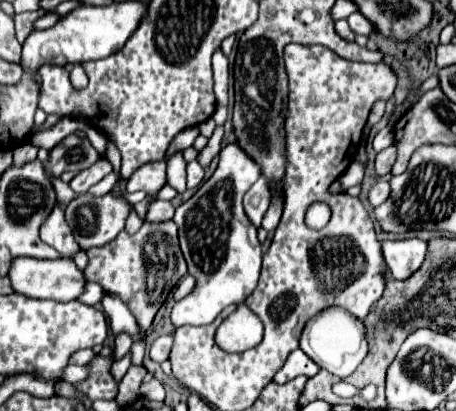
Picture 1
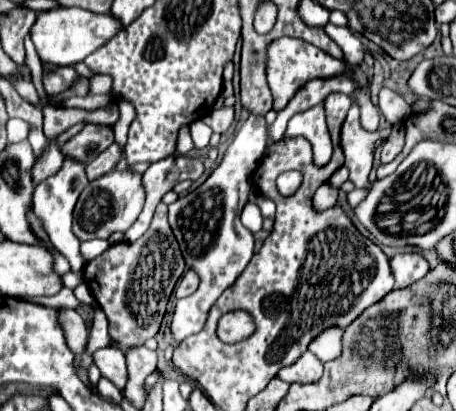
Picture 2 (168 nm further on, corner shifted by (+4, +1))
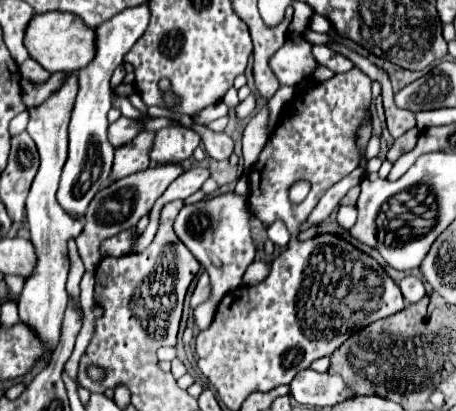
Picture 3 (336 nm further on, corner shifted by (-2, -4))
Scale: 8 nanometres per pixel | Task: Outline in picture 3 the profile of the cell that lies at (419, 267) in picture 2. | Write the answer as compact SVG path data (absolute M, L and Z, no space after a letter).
M404 276L398 286L400 286L406 302L410 302L410 304L418 302L418 300L426 294L424 280L422 280L422 278L416 278L416 276Z

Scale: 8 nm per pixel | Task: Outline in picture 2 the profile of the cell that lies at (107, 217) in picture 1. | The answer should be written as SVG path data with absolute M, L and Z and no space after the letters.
M110 171L102 179L90 181L90 185L82 191L76 209L74 209L74 235L80 241L90 239L108 239L116 231L128 231L128 227L138 219L144 201L144 185L142 175L132 171Z

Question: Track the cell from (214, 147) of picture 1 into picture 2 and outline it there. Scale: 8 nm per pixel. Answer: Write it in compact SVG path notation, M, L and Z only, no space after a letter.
M220 107L220 109L212 109L206 117L204 123L210 125L216 133L224 133L228 131L228 127L234 121L234 107Z

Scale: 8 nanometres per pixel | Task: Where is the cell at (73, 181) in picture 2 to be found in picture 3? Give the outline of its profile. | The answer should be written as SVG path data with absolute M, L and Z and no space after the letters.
M148 2L126 8L124 12L116 14L114 18L106 20L102 26L96 28L96 56L94 60L78 72L80 88L74 102L72 118L70 118L70 146L68 146L68 160L62 170L60 186L56 192L56 200L64 212L76 214L78 218L84 216L90 200L108 182L108 174L112 168L114 148L110 148L106 130L108 120L106 114L110 110L112 92L110 92L110 76L122 64L126 52L134 46L134 42L146 32L150 22L150 8Z

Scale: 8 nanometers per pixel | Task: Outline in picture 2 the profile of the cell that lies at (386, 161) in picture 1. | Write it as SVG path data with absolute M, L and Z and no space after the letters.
M394 125L390 137L382 145L382 163L390 163L404 147L404 125Z

